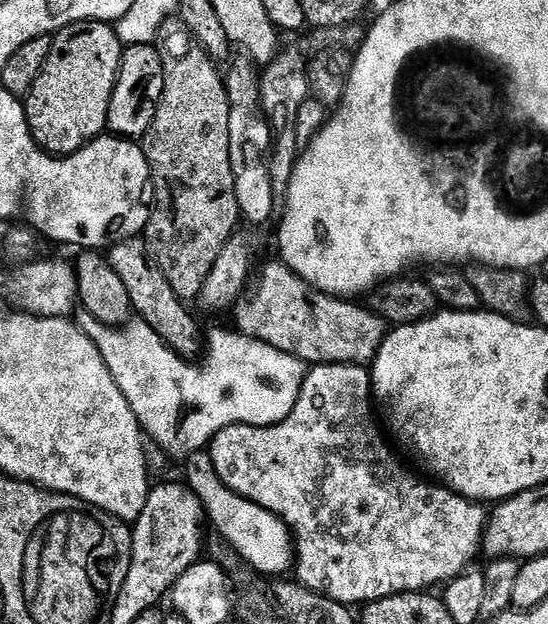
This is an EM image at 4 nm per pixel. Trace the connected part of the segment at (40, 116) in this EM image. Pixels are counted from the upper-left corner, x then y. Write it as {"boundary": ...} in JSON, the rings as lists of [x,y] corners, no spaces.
{"boundary":[[[83,20],[81,24],[73,24],[67,28],[63,28],[55,33],[54,39],[51,41],[52,56],[46,63],[44,68],[38,74],[38,78],[33,82],[31,90],[28,91],[26,97],[26,107],[28,114],[28,125],[32,127],[32,135],[39,144],[40,148],[49,152],[57,157],[62,157],[65,154],[71,154],[79,151],[80,148],[84,148],[96,137],[107,129],[108,126],[108,111],[112,105],[112,92],[116,89],[116,80],[120,77],[120,64],[124,61],[124,50],[126,45],[120,40],[119,35],[116,32],[115,27],[111,23],[103,20]]]}

